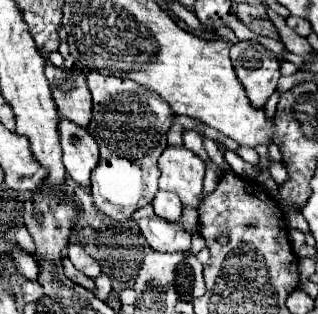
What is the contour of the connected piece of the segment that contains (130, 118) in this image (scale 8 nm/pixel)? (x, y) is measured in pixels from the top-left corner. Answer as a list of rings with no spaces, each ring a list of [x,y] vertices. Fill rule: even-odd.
[[[89,72],[87,84],[93,94],[93,118],[87,132],[97,140],[101,156],[97,168],[91,172],[91,194],[99,212],[125,222],[135,210],[147,206],[159,190],[157,160],[167,146],[165,134],[175,112],[155,92],[145,90],[133,80]]]

